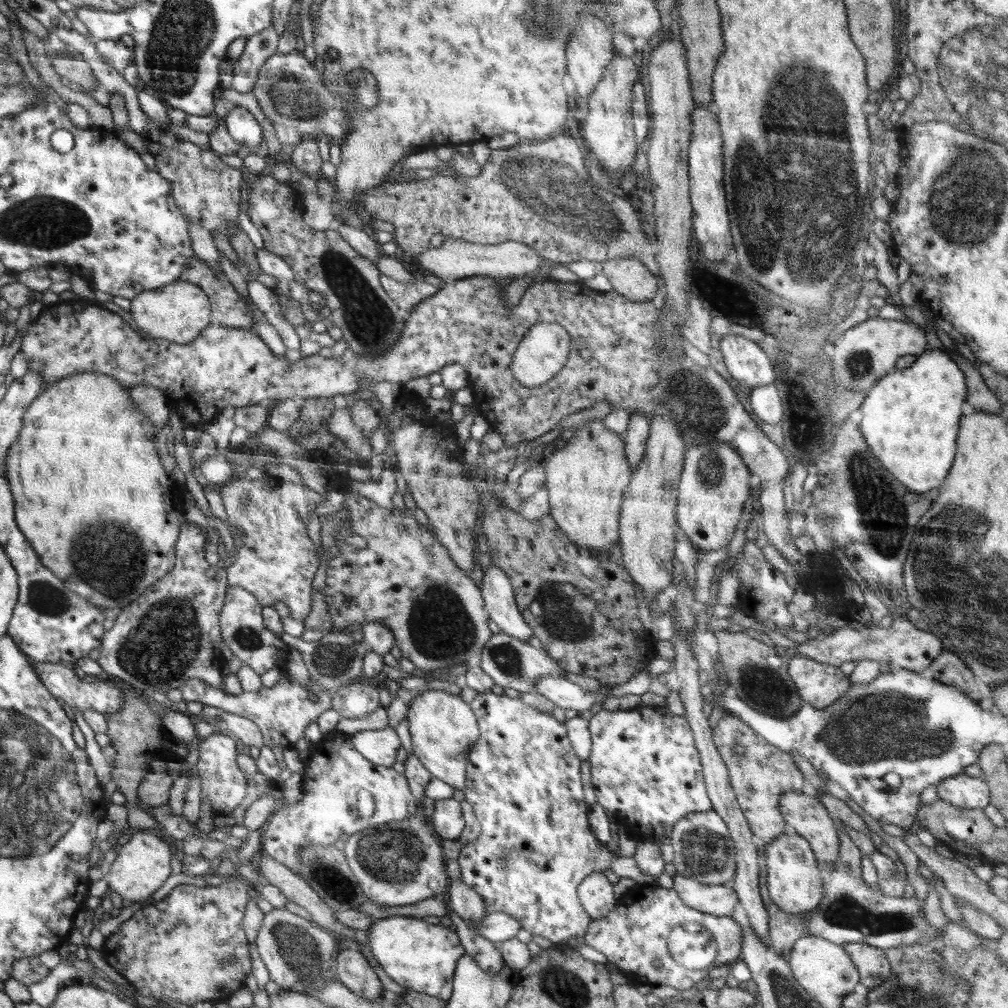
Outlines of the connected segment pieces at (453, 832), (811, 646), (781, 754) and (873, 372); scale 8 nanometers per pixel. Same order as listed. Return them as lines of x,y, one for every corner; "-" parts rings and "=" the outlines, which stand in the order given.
453,798
438,800
434,804
431,825
434,834
440,839
457,839
465,827
461,803
=
906,615
893,617
893,623
884,627
865,627
857,631
850,627
842,627
830,632
827,636
810,639
797,644
798,655
807,656
816,662
839,667
843,662
860,659
877,660
883,666
893,662
893,666
918,673
928,668
932,661
943,650
943,642
929,631
918,629
908,620
=
730,715
716,721
711,728
712,741
716,746
721,760
724,762
729,772
729,782
735,794
736,801
742,809
744,816
749,822
752,834
762,840
762,844
768,846
777,836
789,831
788,824
783,819
778,808
778,799
780,795
788,791
802,792
804,777
802,772
797,768
790,754
780,750
772,744
768,744
764,737
760,737
752,728
748,727
742,720
=
876,317
846,329
832,346
826,348
823,356
832,364
832,376
846,392
867,393
878,380
897,368
897,360
901,356
920,355
926,345
925,330
918,324

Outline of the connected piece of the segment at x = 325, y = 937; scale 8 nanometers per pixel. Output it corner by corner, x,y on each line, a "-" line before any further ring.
275,908
264,914
262,925
256,936
258,954
270,974
270,980
281,989
292,989
296,984
314,984
322,988
328,980
336,979
334,972
334,936
324,927
314,926
312,920
292,914
286,908

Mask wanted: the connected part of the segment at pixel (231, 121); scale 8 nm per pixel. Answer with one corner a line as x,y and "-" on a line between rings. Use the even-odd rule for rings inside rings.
236,105
224,118
226,128
237,144
245,146
246,150
260,145
263,130
254,115
242,105

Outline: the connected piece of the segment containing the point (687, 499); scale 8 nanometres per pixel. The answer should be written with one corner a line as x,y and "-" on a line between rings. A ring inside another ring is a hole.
706,442
687,447
685,461
679,480
675,518
684,536
702,550
727,548
736,525
740,522
744,502
749,498
751,487
748,484
751,472
743,458
727,442

